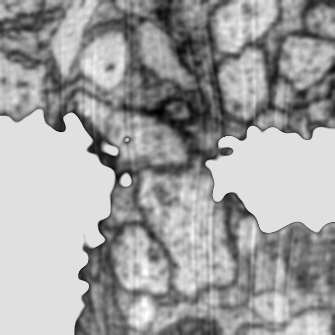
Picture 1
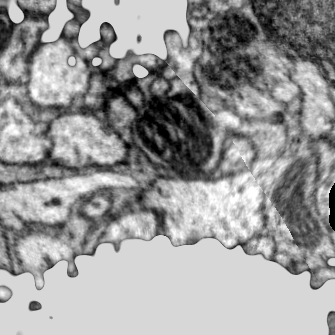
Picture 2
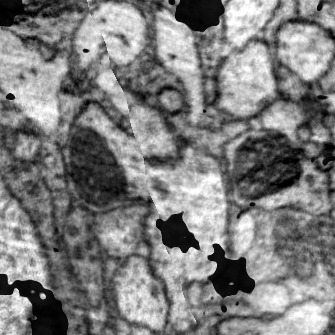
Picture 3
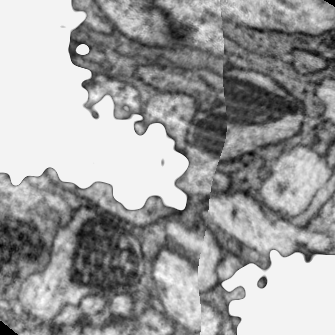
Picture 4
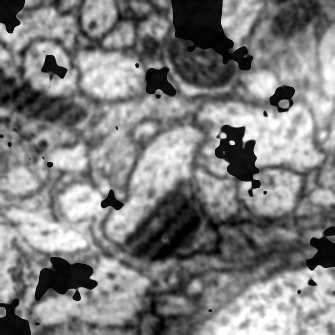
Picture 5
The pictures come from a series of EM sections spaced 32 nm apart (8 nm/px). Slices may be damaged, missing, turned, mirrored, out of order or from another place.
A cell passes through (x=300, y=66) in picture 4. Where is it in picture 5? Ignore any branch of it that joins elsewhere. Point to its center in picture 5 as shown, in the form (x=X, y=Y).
(x=169, y=306)

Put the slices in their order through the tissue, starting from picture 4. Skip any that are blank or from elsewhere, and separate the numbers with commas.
4, 2, 3, 1, 5

